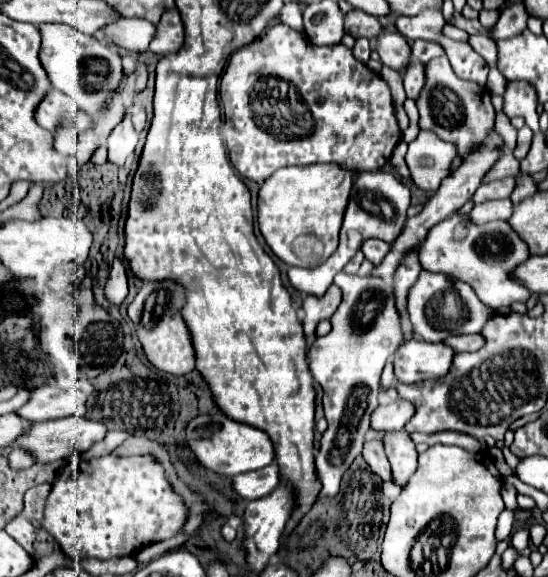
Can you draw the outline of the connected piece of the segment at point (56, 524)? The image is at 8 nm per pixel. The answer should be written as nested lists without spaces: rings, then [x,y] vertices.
[[[106,455],[102,459],[92,459],[92,467],[80,467],[68,479],[56,479],[44,511],[44,529],[48,529],[62,549],[74,557],[96,557],[96,559],[110,559],[120,555],[130,555],[140,547],[170,539],[184,523],[186,509],[182,499],[170,489],[164,481],[162,465],[156,463],[152,457],[112,457]]]

